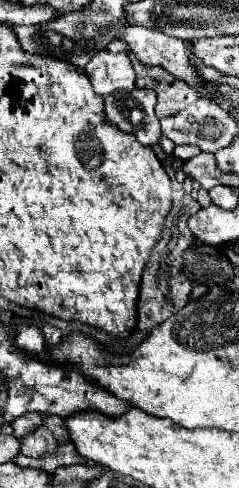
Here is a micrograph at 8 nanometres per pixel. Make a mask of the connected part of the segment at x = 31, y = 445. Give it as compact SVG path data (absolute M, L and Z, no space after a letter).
M38 428L30 436L22 438L20 442L22 442L22 454L32 456L32 458L55 454L58 448L57 440L50 430L46 430L46 428Z

